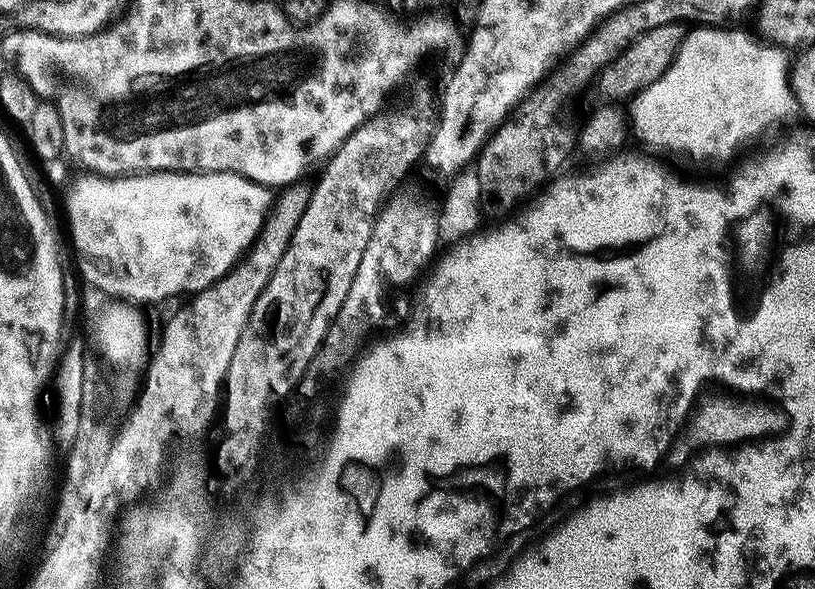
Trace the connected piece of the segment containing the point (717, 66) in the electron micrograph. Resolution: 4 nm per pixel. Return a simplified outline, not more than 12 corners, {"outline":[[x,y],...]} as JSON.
{"outline":[[696,26],[631,97],[652,152],[728,160],[798,116],[790,56]]}

